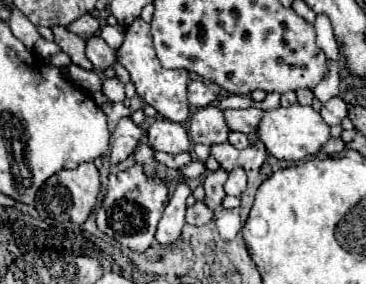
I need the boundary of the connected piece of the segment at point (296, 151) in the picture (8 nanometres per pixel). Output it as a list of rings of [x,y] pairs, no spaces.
[[[295,103],[289,107],[277,107],[265,111],[257,127],[257,137],[265,145],[267,153],[271,153],[275,159],[301,161],[309,155],[315,155],[331,135],[329,135],[329,125],[321,119],[321,115],[313,107]]]

